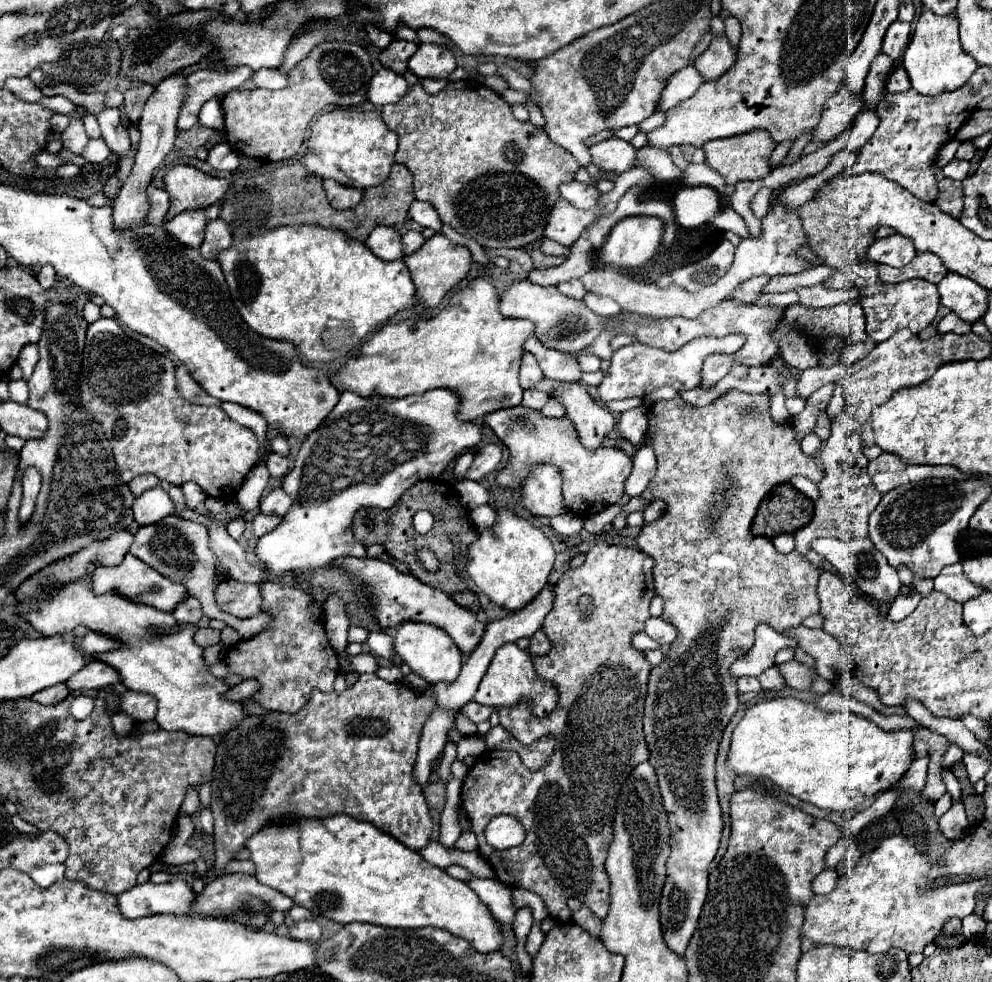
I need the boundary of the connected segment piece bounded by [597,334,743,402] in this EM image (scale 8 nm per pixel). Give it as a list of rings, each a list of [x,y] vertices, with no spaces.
[[[737,334],[725,336],[725,338],[697,338],[675,352],[665,352],[665,350],[653,348],[647,344],[639,344],[639,342],[623,346],[613,354],[609,372],[605,374],[603,382],[597,386],[599,398],[601,398],[601,402],[623,400],[623,398],[631,398],[631,396],[643,398],[661,386],[671,386],[677,392],[691,390],[699,384],[701,364],[707,354],[713,354],[713,352],[731,354],[731,352],[739,350],[741,346],[743,346],[743,336],[737,336]]]

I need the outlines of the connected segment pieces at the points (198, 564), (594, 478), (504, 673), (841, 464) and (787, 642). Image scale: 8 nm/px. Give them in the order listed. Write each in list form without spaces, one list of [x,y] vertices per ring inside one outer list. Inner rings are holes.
[[[167,516],[157,524],[141,526],[135,534],[135,540],[133,540],[129,552],[133,556],[137,556],[139,560],[143,560],[147,566],[155,568],[161,576],[167,576],[173,582],[183,582],[185,588],[189,590],[189,594],[199,598],[201,604],[205,606],[205,616],[223,620],[227,626],[235,628],[241,638],[251,638],[251,636],[259,634],[263,628],[267,628],[271,624],[269,612],[261,612],[255,618],[239,620],[239,618],[223,612],[215,604],[215,594],[213,592],[215,592],[217,584],[225,578],[225,572],[223,572],[223,566],[219,564],[217,556],[213,556],[213,550],[209,548],[209,530],[203,524],[183,520],[179,516]]]
[[[515,406],[491,412],[483,422],[497,434],[497,438],[509,448],[509,462],[497,470],[497,484],[501,488],[521,490],[523,480],[537,464],[557,466],[563,478],[563,504],[579,518],[591,518],[603,508],[617,504],[623,496],[623,482],[631,472],[631,458],[621,448],[597,448],[587,450],[579,442],[577,430],[567,416],[549,418],[531,408]]]
[[[503,644],[503,646],[497,648],[497,652],[495,652],[495,656],[493,656],[481,684],[479,684],[479,690],[475,692],[475,702],[495,706],[495,708],[517,704],[519,700],[529,700],[531,708],[533,708],[533,712],[537,716],[549,714],[555,708],[555,702],[557,702],[555,698],[557,698],[555,688],[549,682],[541,682],[535,676],[529,652],[517,648],[515,644]]]
[[[843,410],[843,414],[831,424],[831,436],[821,450],[825,478],[817,484],[819,498],[815,500],[813,518],[807,526],[795,532],[795,550],[801,552],[801,556],[807,556],[807,552],[811,550],[811,542],[815,538],[833,536],[839,540],[851,540],[867,536],[867,518],[873,512],[873,508],[877,508],[881,494],[875,490],[867,474],[867,458],[863,454],[861,438],[857,432],[859,424],[855,424],[855,420],[847,414],[847,410]]]
[[[759,624],[755,628],[755,644],[747,652],[743,660],[737,660],[731,664],[731,674],[735,678],[741,676],[759,676],[763,670],[773,666],[775,654],[781,648],[795,648],[797,642],[793,638],[787,638],[779,632],[775,632],[771,626]]]

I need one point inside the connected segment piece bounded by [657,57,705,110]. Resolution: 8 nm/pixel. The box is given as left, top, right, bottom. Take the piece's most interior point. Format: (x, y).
(684, 84)

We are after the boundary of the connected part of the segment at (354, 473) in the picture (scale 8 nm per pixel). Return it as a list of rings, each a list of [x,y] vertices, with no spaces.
[[[437,388],[405,398],[343,392],[327,420],[305,438],[291,472],[283,480],[283,490],[293,498],[293,506],[283,516],[281,524],[261,536],[255,546],[255,556],[265,572],[283,576],[287,572],[321,568],[341,556],[363,558],[365,548],[355,542],[351,532],[351,520],[359,508],[391,508],[415,482],[437,478],[459,452],[481,442],[481,426],[459,420],[459,404],[459,396],[449,388]]]

